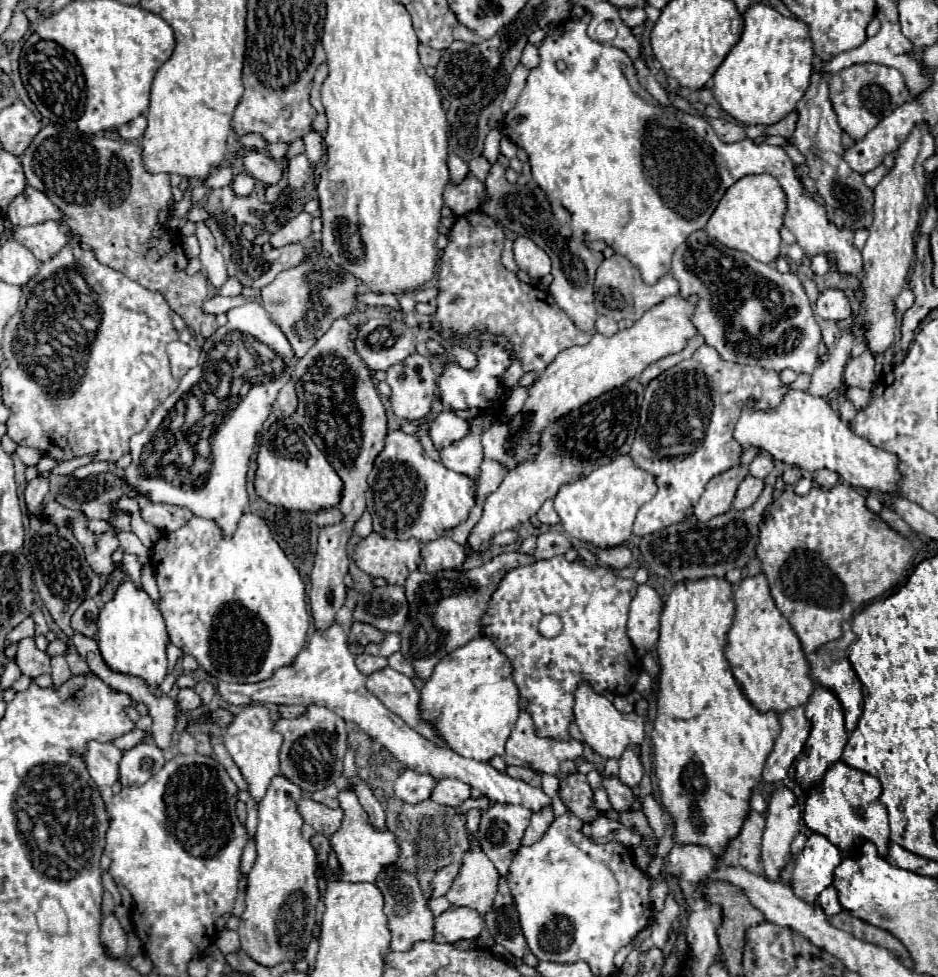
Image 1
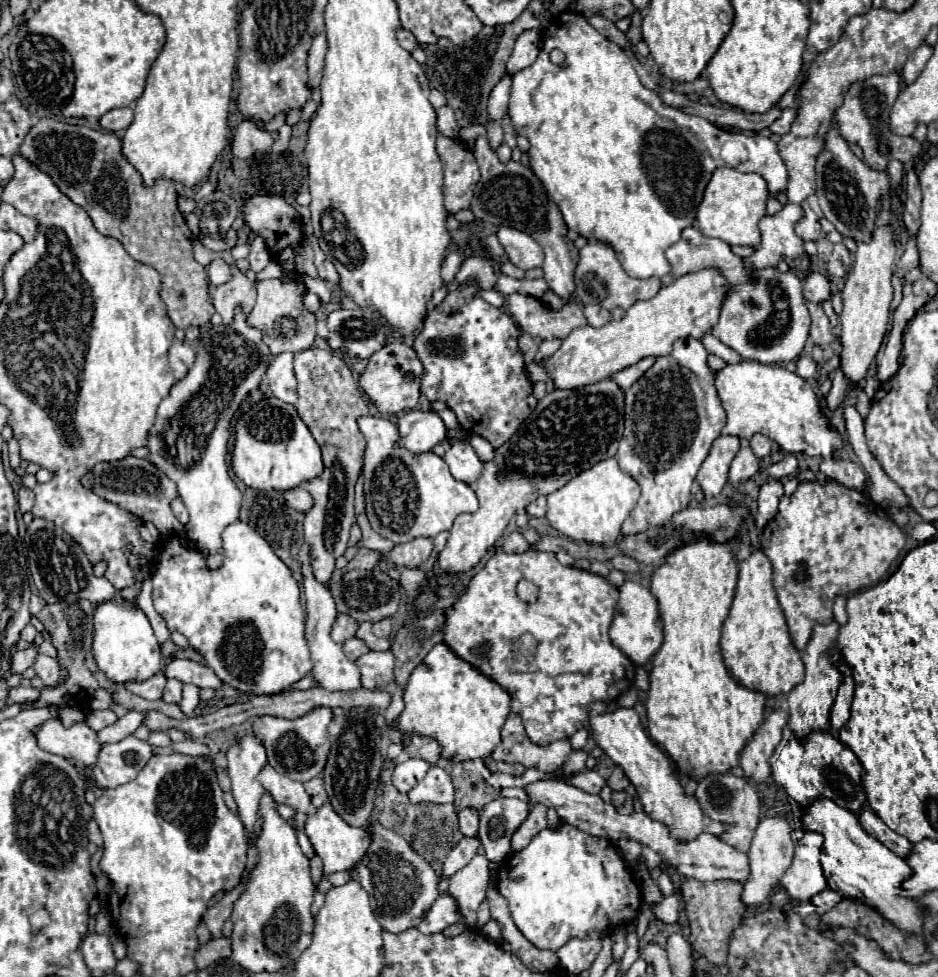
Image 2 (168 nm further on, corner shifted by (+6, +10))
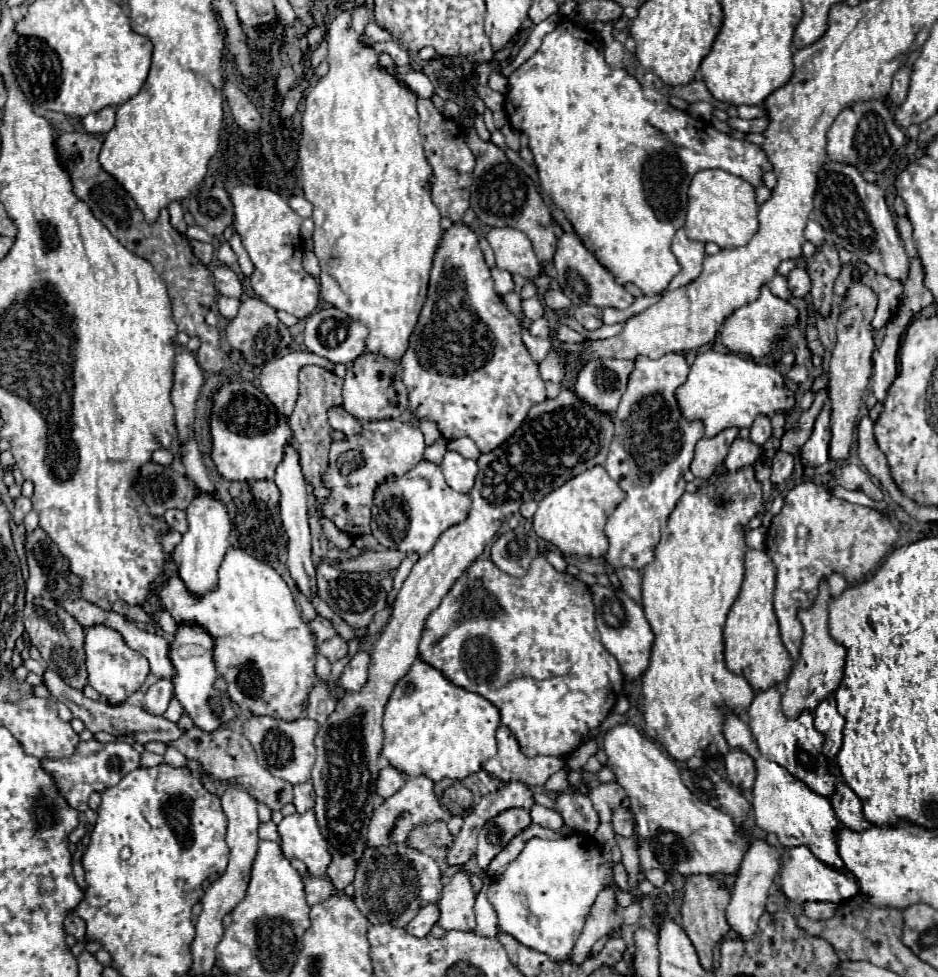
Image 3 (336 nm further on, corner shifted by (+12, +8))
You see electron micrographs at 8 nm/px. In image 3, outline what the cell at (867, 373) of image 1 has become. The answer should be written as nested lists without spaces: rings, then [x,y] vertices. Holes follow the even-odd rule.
[[[824,406],[810,440],[800,448],[800,462],[804,468],[818,468],[826,464],[828,458],[828,446],[830,446],[830,408]]]

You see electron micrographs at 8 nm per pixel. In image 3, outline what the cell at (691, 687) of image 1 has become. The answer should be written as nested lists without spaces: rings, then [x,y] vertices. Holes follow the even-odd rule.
[[[720,466],[714,482],[698,486],[696,492],[684,492],[668,526],[656,548],[656,560],[642,572],[642,608],[654,632],[650,666],[642,676],[642,700],[646,734],[654,738],[676,760],[692,756],[724,756],[730,746],[722,734],[722,704],[734,712],[744,712],[750,706],[754,692],[746,678],[736,676],[724,664],[724,622],[734,604],[744,580],[744,552],[746,552],[746,524],[762,510],[762,484],[756,480],[754,466],[730,472]]]

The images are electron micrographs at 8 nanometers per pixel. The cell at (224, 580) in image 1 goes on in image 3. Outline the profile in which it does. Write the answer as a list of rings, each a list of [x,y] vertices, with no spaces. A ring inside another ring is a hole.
[[[230,548],[226,552],[218,576],[218,590],[208,592],[202,598],[190,594],[184,582],[178,576],[172,576],[160,588],[162,610],[168,610],[176,622],[196,622],[214,636],[216,670],[228,682],[228,696],[232,698],[232,702],[256,716],[272,716],[286,722],[302,718],[308,694],[316,680],[316,644],[308,624],[300,618],[288,584],[274,568],[256,560],[240,548]]]

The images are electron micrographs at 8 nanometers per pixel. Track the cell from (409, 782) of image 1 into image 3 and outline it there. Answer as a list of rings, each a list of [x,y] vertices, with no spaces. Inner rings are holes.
[[[384,766],[380,770],[380,776],[378,776],[378,782],[376,782],[376,792],[380,798],[390,798],[392,794],[396,794],[402,784],[404,784],[406,776],[402,772],[398,772],[396,768],[392,766]]]

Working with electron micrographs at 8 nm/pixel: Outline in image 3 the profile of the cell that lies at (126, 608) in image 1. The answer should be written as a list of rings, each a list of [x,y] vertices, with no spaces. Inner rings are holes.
[[[106,626],[86,628],[86,672],[88,684],[108,700],[108,704],[122,704],[130,694],[134,694],[146,680],[150,666],[148,660],[130,650],[122,636]]]

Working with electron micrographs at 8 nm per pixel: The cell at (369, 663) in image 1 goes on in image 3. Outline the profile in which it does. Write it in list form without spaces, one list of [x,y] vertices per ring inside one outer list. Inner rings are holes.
[[[334,636],[334,638],[326,640],[326,642],[320,642],[318,650],[320,650],[320,654],[324,654],[334,664],[336,660],[340,660],[340,658],[344,658],[348,654],[348,644],[346,644],[344,638]]]

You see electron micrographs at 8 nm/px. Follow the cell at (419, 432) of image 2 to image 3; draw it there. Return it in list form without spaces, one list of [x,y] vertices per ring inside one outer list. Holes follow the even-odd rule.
[[[400,420],[364,422],[360,434],[346,436],[344,440],[330,444],[328,468],[326,468],[326,474],[322,474],[322,482],[326,482],[326,488],[330,490],[330,498],[326,498],[326,502],[322,504],[320,508],[322,514],[330,518],[350,538],[370,534],[370,508],[372,508],[376,488],[386,480],[386,466],[390,470],[390,476],[402,476],[408,470],[412,470],[422,458],[424,458],[424,436],[418,426],[412,426]],[[352,448],[362,452],[364,466],[358,468],[356,472],[350,472],[348,476],[342,476],[338,470],[336,458],[342,452]]]

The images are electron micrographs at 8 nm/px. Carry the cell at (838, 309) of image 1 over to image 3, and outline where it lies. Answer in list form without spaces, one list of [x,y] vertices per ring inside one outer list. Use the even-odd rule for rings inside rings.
[[[794,268],[786,280],[788,280],[788,288],[790,288],[792,296],[804,298],[810,292],[810,276],[806,274],[804,268]]]

